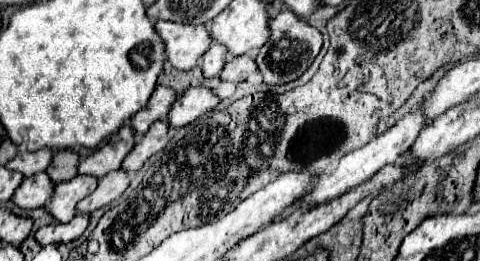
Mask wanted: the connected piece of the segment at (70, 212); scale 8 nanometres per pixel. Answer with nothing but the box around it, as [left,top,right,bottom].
[48,176,96,222]

